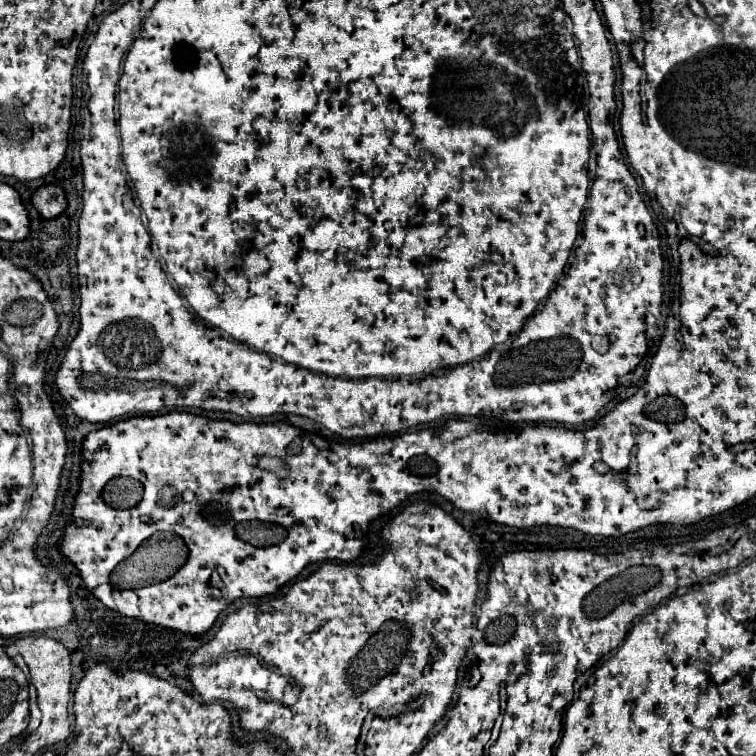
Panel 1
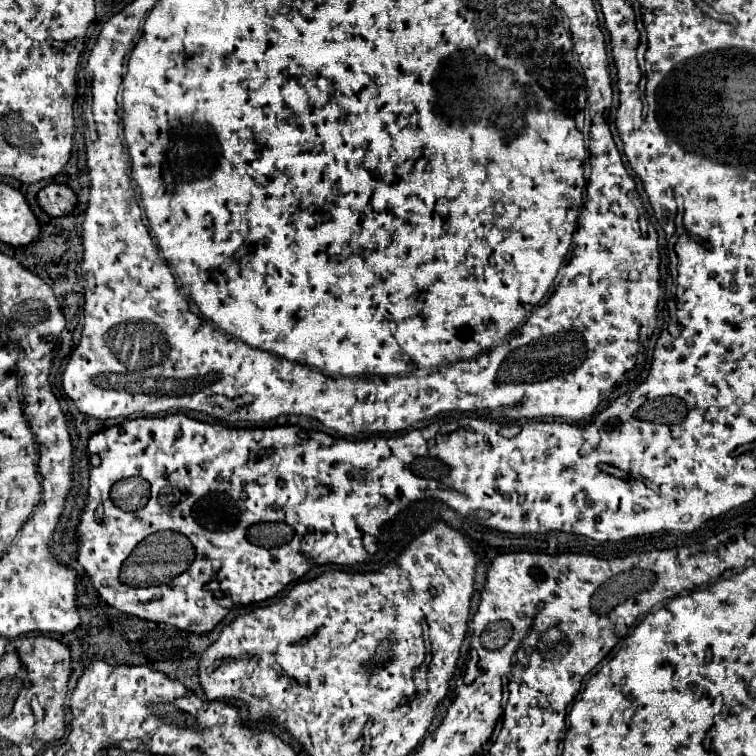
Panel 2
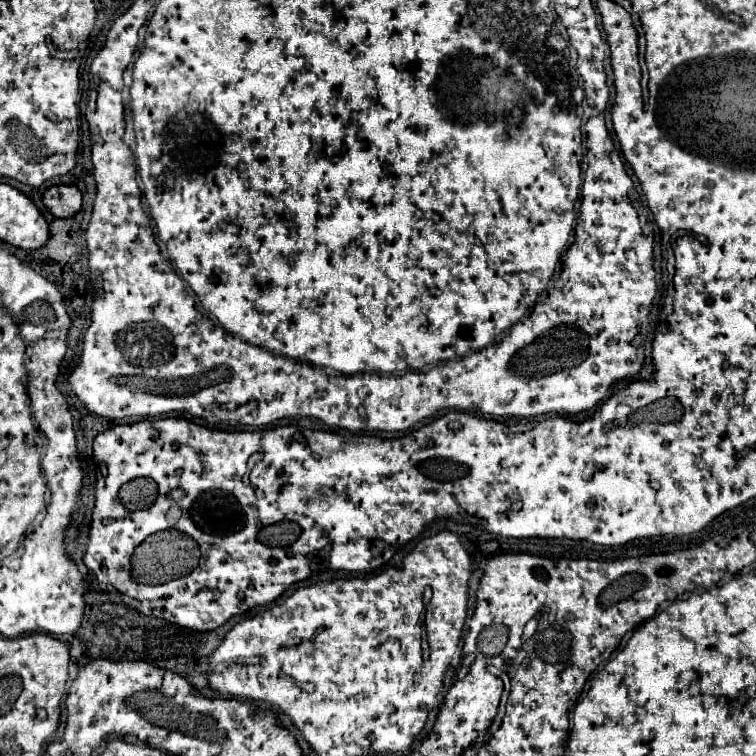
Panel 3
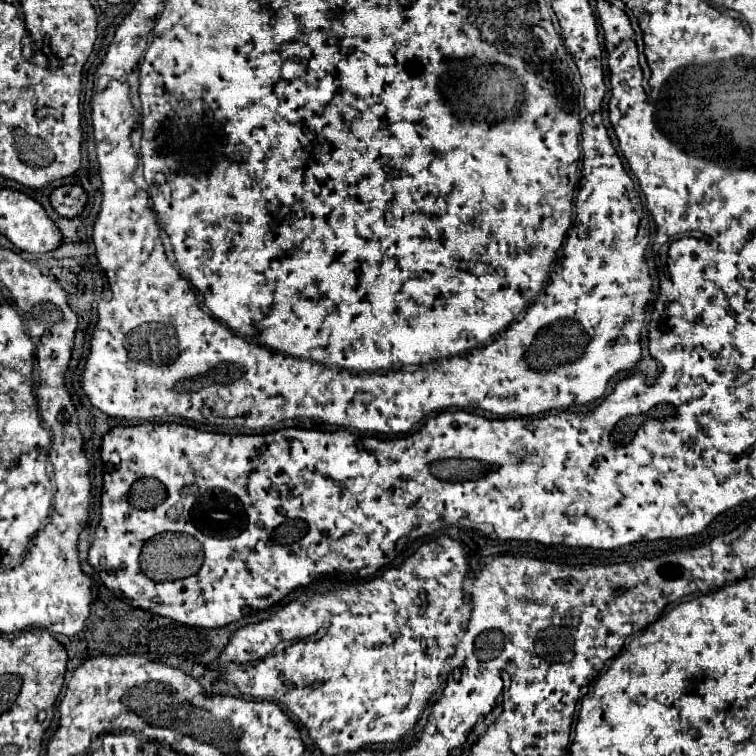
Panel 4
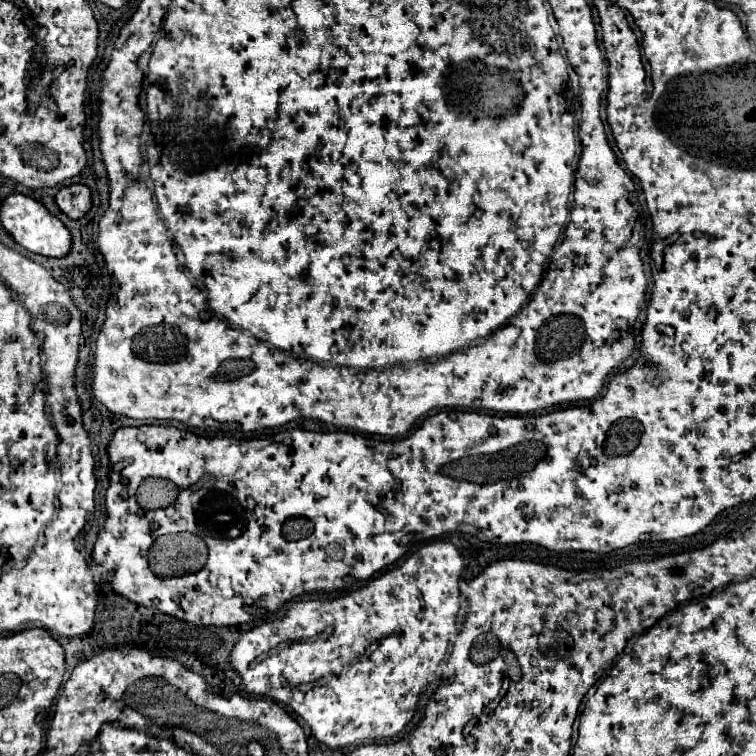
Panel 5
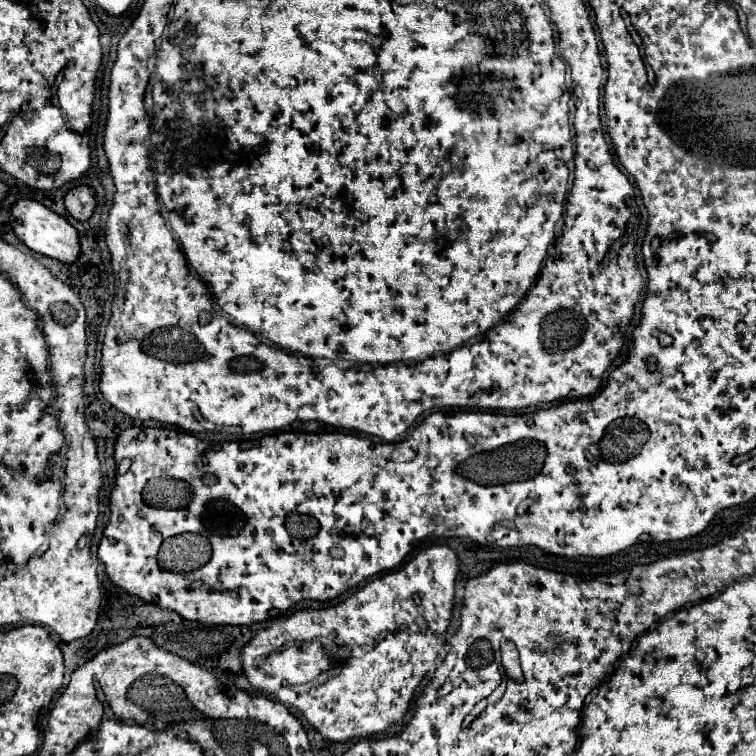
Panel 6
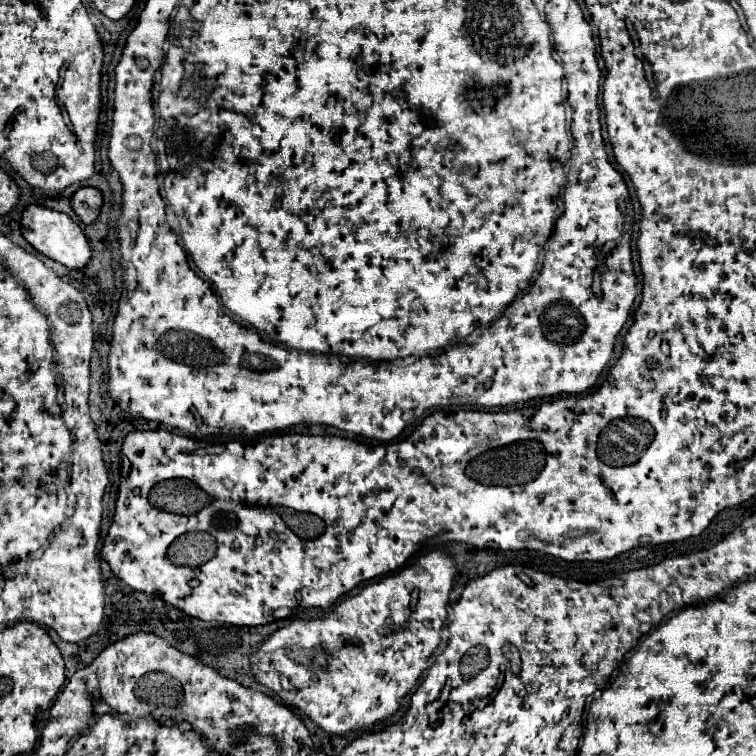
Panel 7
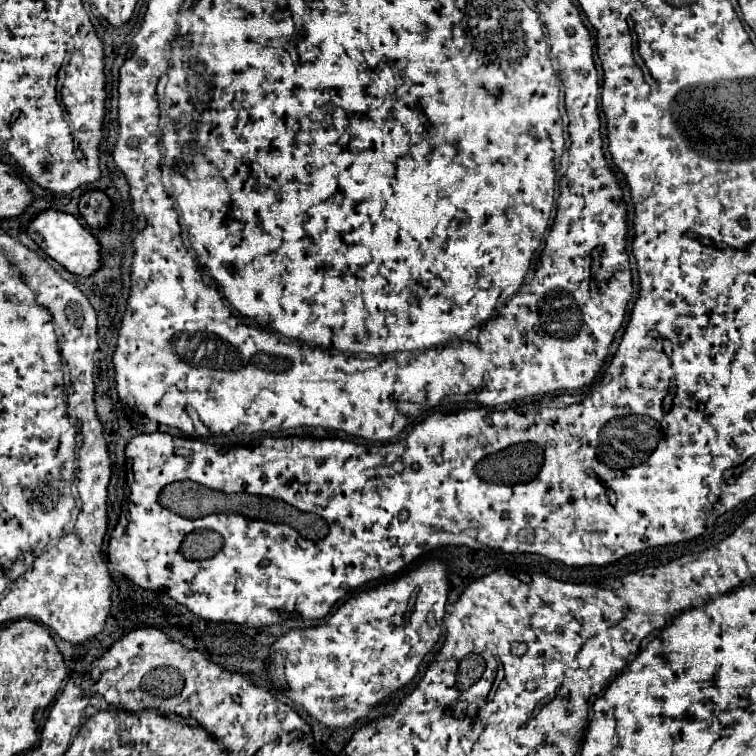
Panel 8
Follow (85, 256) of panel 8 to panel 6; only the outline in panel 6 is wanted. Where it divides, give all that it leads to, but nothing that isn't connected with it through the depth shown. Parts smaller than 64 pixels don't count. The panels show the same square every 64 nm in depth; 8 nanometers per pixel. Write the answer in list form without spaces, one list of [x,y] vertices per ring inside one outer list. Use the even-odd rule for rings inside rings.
[[[20,200],[12,208],[12,228],[16,236],[34,252],[50,256],[64,264],[74,264],[80,258],[80,234],[78,230],[60,214],[48,210],[36,200]]]

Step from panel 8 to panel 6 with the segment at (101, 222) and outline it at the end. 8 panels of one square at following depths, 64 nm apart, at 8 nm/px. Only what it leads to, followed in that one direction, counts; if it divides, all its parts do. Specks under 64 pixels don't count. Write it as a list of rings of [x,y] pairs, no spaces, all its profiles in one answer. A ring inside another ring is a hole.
[[[76,186],[72,188],[66,196],[64,196],[64,204],[68,208],[68,212],[80,220],[80,222],[86,222],[94,208],[96,208],[96,196],[94,196],[94,190],[90,186]]]

